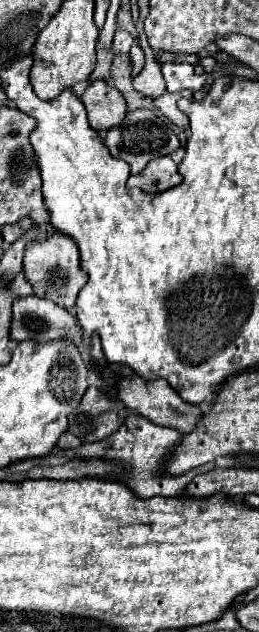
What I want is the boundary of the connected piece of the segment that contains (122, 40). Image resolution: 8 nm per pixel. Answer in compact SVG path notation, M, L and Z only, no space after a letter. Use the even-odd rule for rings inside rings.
M117 27L115 37L113 37L113 49L119 53L129 53L133 45L133 35L129 31L125 31L123 27Z

